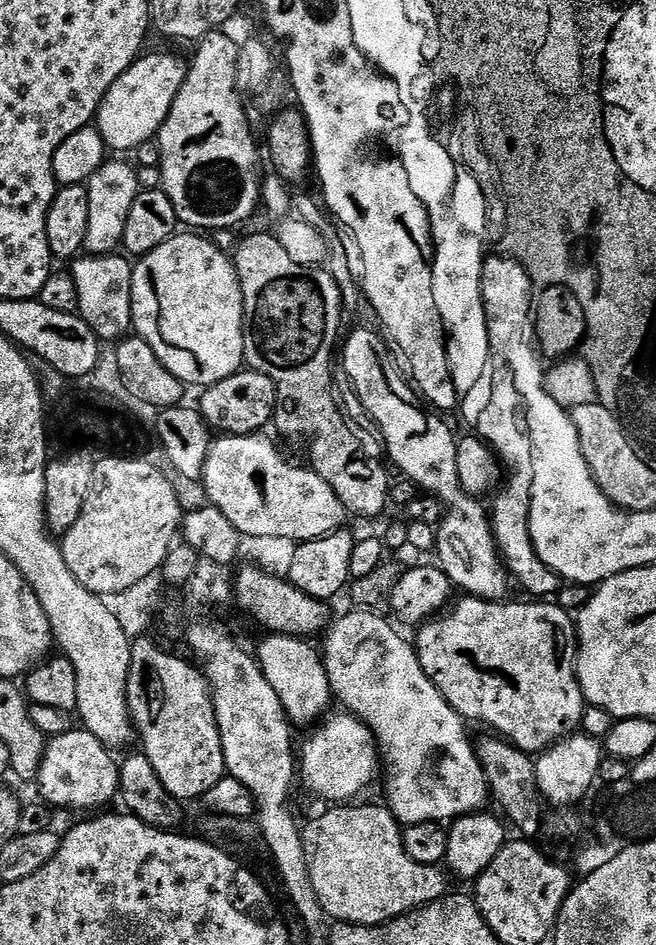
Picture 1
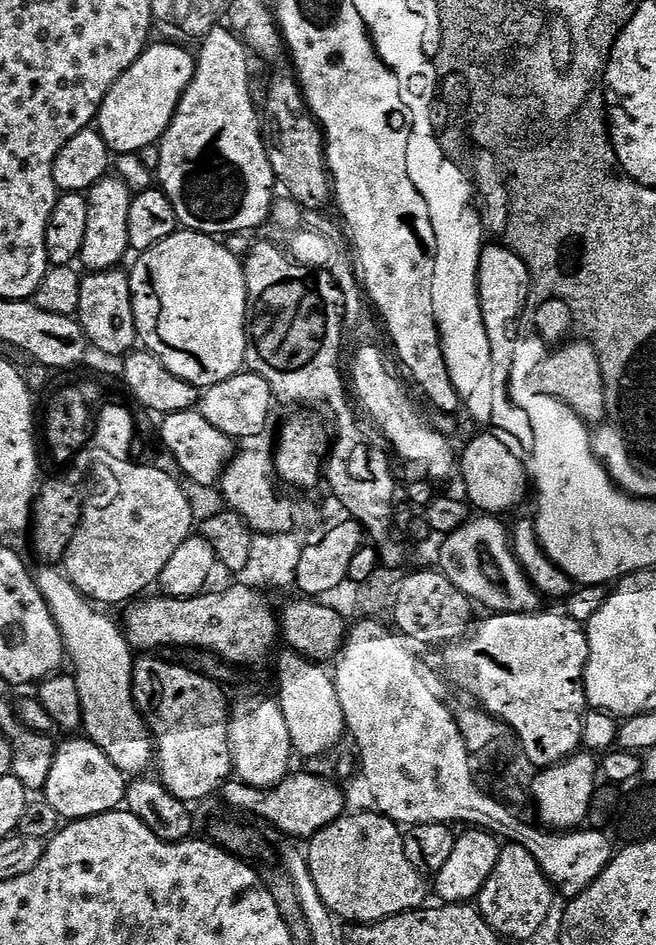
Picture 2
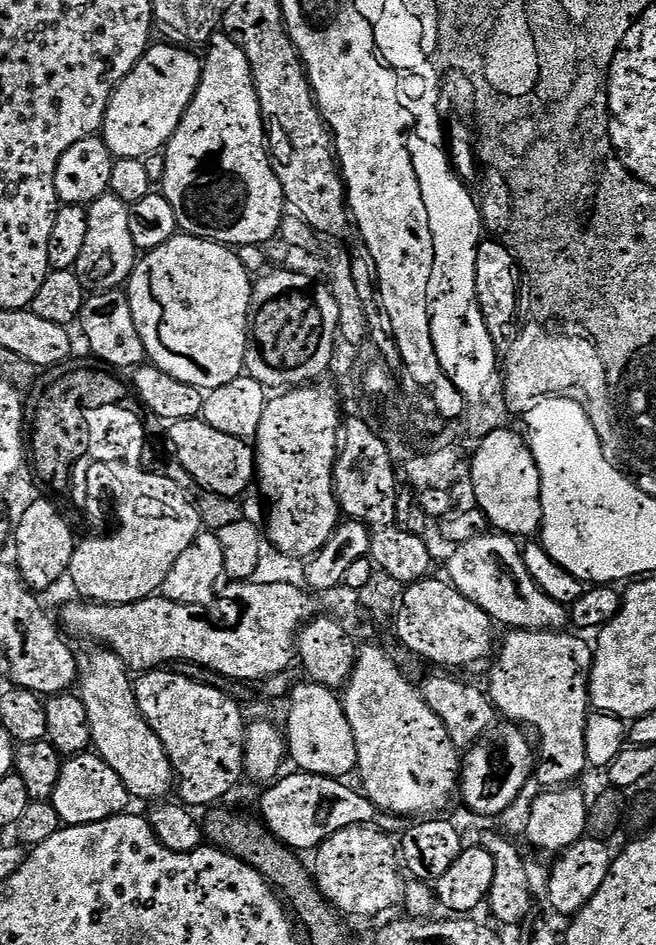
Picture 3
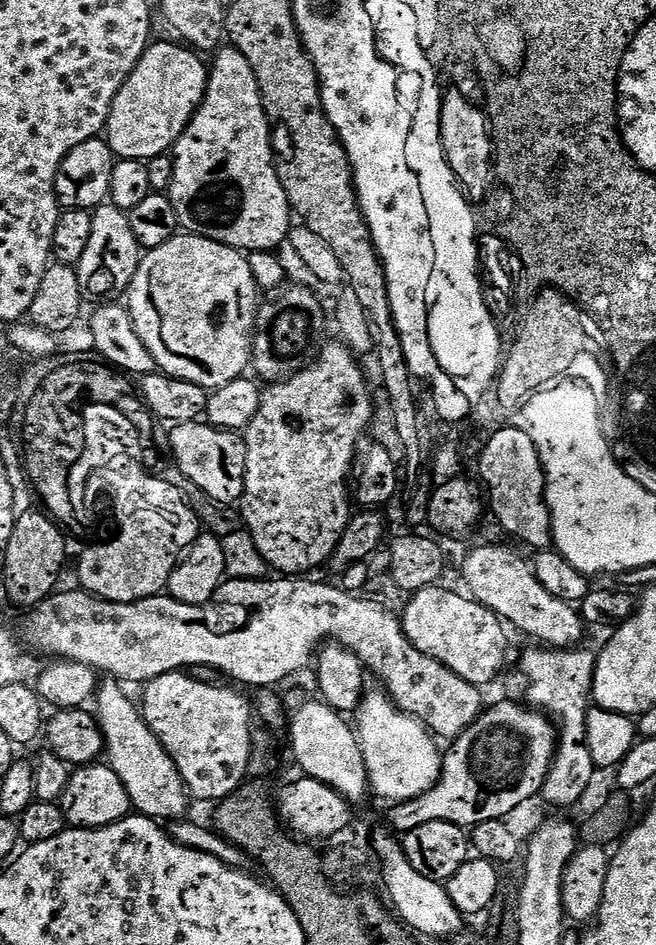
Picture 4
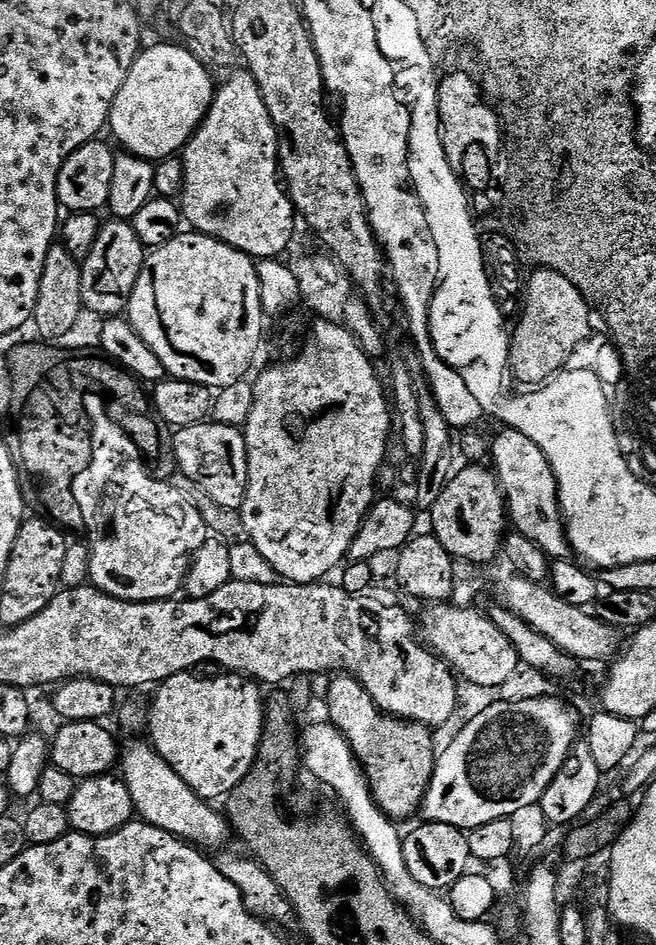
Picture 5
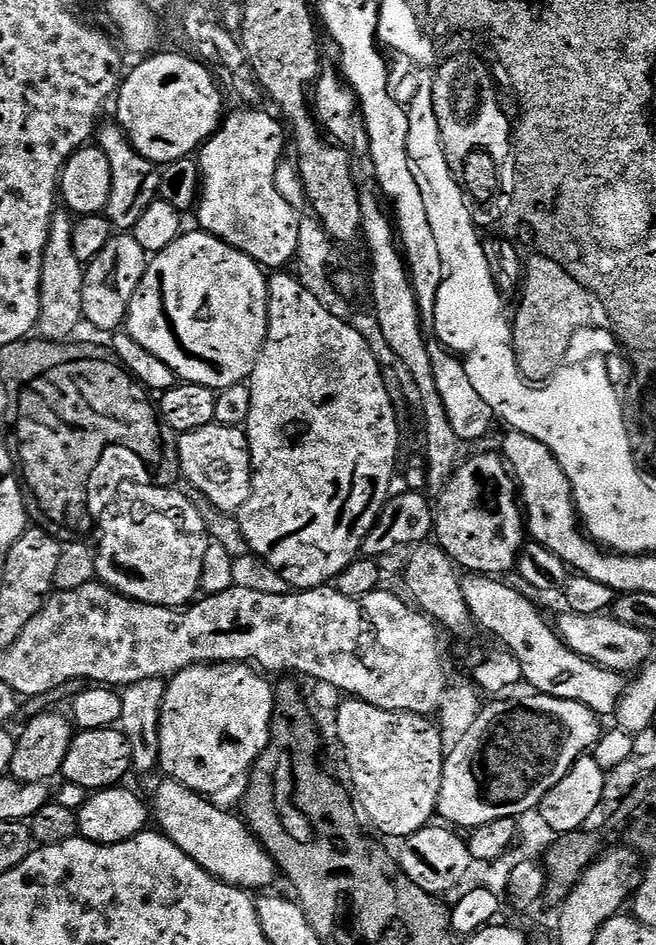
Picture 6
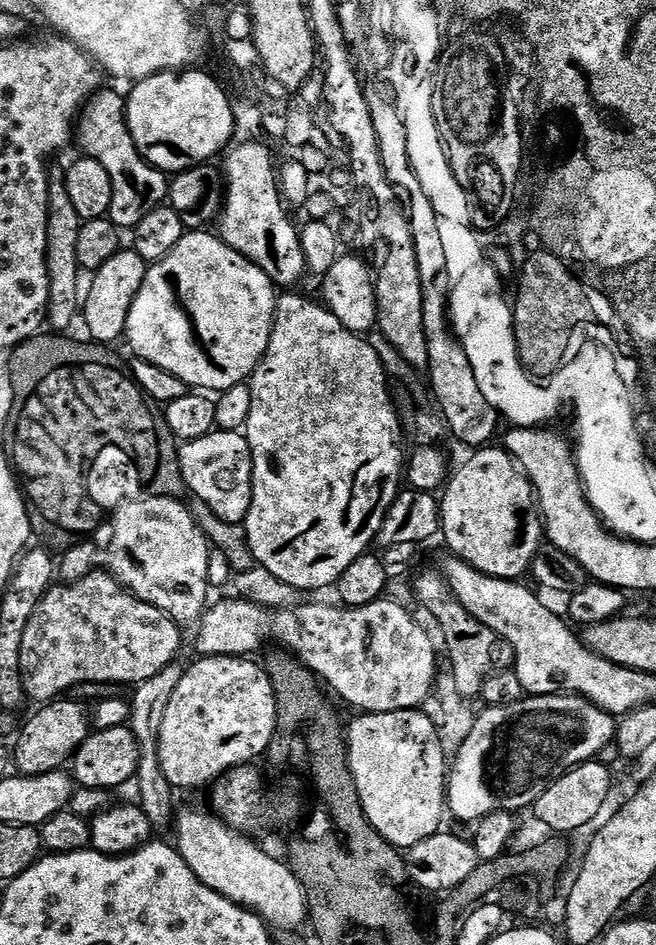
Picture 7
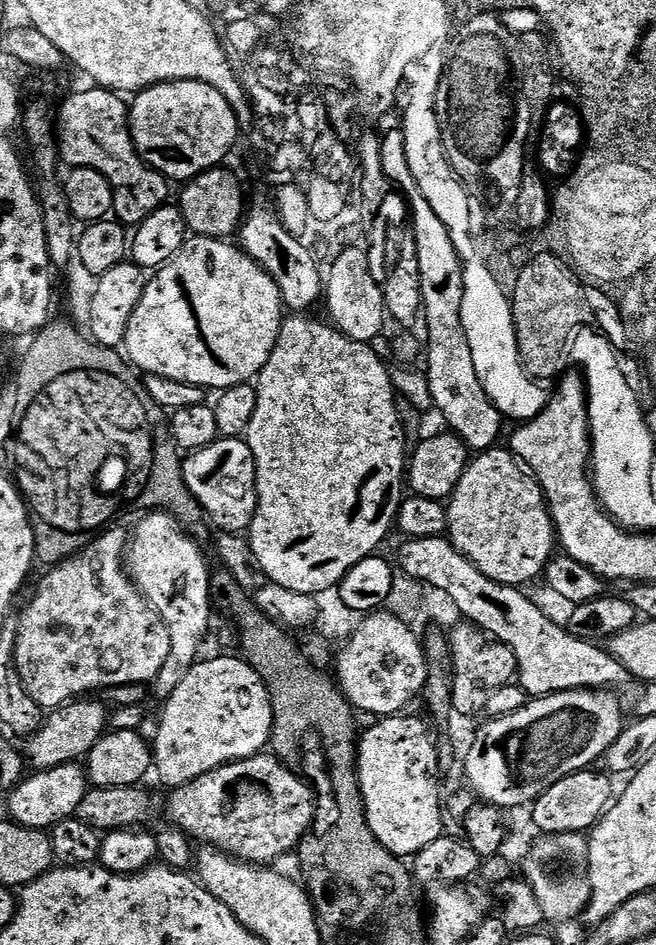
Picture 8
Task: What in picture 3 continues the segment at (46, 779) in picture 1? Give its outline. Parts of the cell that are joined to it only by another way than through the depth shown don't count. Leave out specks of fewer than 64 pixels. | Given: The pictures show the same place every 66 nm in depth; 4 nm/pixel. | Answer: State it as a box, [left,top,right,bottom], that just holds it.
[51,750,130,825]

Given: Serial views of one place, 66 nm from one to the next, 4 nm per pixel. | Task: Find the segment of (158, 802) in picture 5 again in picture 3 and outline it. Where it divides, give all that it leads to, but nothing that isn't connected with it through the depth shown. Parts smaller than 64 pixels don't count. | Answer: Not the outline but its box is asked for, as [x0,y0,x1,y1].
[78,646,174,802]

